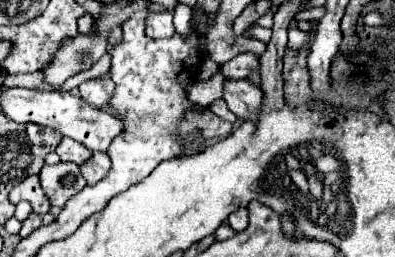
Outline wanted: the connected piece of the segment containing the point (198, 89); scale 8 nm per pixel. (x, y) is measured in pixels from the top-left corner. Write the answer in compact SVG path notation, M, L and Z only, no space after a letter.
M214 74L210 80L196 78L192 80L192 84L188 84L188 100L200 106L208 106L212 100L222 98L222 84L224 84L222 74Z

